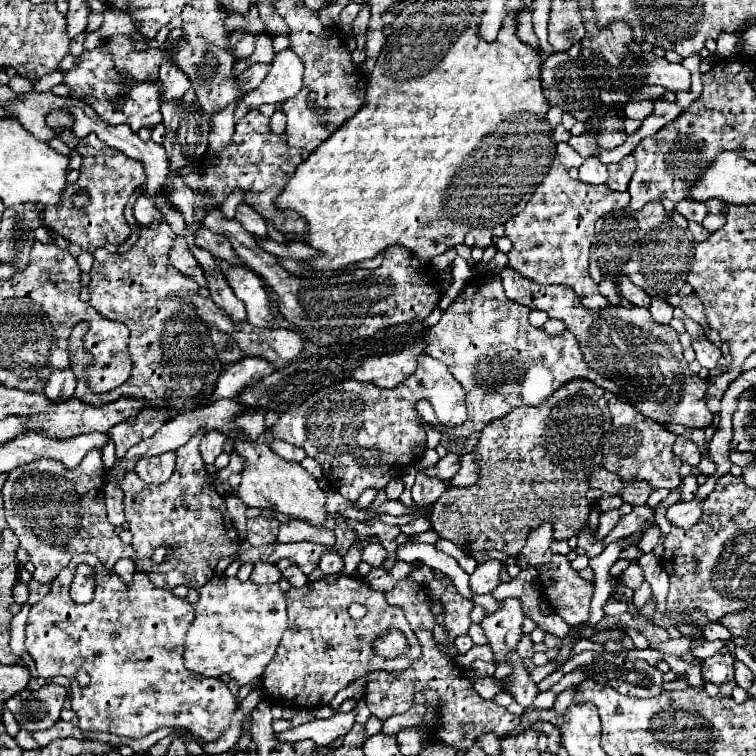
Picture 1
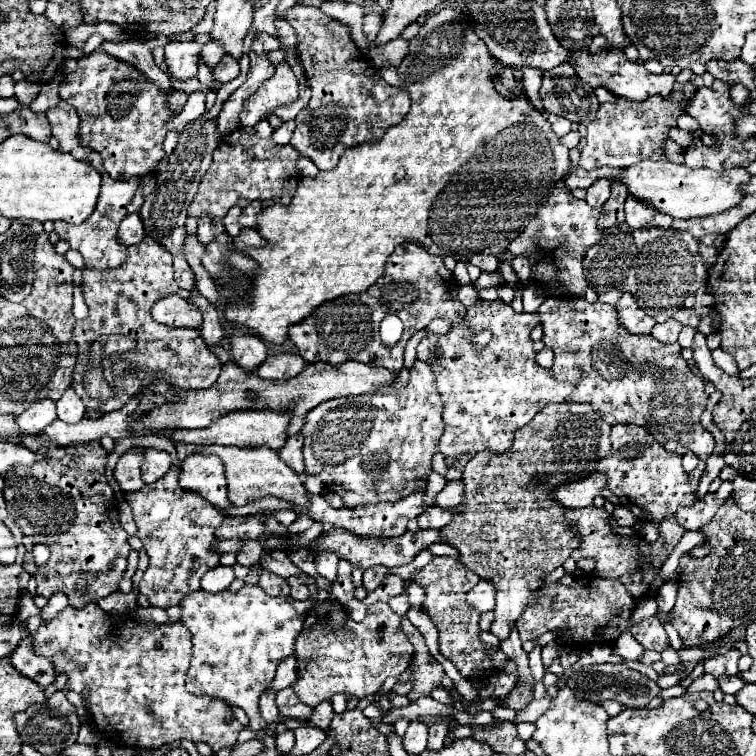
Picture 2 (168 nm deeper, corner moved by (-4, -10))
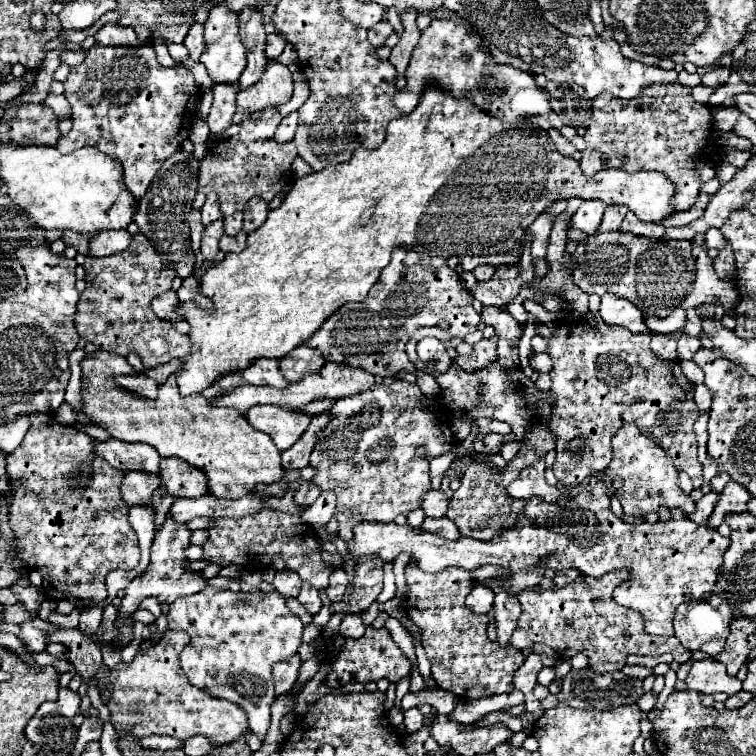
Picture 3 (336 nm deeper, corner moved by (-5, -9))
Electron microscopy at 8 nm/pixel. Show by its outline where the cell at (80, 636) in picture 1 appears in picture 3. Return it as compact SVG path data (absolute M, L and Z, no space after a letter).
M168 629L158 645L146 653L138 653L132 663L118 663L110 673L106 667L98 671L96 681L100 687L106 683L114 685L108 709L112 713L110 721L116 729L124 729L138 739L144 735L170 735L184 741L194 735L204 735L212 745L226 745L248 729L248 715L242 707L216 699L190 685L178 659L186 645L188 635L184 635L184 631Z

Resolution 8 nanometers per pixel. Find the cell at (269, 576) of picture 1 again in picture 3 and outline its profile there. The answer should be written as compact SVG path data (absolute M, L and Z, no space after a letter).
M278 571L272 583L282 597L298 597L302 587L302 579L294 571Z

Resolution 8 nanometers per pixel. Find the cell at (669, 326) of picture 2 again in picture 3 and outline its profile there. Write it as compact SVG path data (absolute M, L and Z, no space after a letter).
M662 333L652 335L650 349L662 361L676 361L678 359L678 355L676 355L676 339L670 339L670 337L662 335Z

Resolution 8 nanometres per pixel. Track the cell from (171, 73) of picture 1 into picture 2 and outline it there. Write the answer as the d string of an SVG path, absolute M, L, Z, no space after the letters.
M175 42L165 46L165 62L167 74L171 80L185 82L197 74L197 54L201 46L195 42Z

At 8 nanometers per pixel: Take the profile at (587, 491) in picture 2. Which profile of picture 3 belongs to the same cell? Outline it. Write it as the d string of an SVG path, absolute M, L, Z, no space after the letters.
M538 459L530 467L522 469L520 475L506 487L506 495L510 495L512 499L522 499L522 501L540 497L540 499L548 499L548 503L562 499L564 493L568 493L568 489L562 485L560 487L548 485L544 479L544 469L546 469L544 459Z

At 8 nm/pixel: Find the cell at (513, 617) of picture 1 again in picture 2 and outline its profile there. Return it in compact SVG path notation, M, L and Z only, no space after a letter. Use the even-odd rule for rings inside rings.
M587 402L547 404L539 414L535 414L531 424L515 432L513 444L507 452L495 454L491 450L483 450L467 462L463 470L465 498L459 506L451 510L453 520L439 532L445 544L451 544L459 550L459 558L463 560L463 564L467 564L467 568L475 570L481 578L493 582L497 590L497 606L493 610L495 620L491 624L491 634L495 634L499 640L509 638L511 628L527 608L529 592L541 588L543 578L557 566L561 566L581 544L581 538L575 534L573 526L565 522L567 508L551 496L551 490L567 482L583 480L597 472L599 458L605 458L611 450L609 432L611 426L605 424L605 420ZM537 474L545 474L547 480L539 482L537 488L531 488L531 482Z

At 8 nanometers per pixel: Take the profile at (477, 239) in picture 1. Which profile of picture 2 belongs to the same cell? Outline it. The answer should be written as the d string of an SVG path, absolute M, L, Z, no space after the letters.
M473 254L473 256L469 256L469 262L475 264L475 266L479 266L485 272L495 272L497 264L499 264L497 258L489 256L489 254Z

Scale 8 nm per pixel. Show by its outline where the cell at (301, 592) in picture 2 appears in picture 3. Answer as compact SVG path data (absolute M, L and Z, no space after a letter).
M304 583L304 585L302 585L302 591L300 591L300 595L298 595L298 601L302 603L302 607L304 607L310 615L316 615L316 613L322 609L320 595L318 595L318 591L316 591L310 583Z

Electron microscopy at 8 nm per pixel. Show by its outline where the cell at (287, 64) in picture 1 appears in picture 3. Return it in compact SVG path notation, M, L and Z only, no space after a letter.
M268 61L266 71L258 83L252 87L240 89L236 95L236 113L232 123L240 123L250 113L260 111L264 107L278 107L292 97L292 73L286 65L278 61Z

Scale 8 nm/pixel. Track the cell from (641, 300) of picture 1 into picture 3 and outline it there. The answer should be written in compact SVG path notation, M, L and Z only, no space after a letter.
M606 293L602 297L600 317L608 325L626 327L632 333L648 333L648 327L646 327L644 319L642 319L642 311L638 307L634 307L632 303L624 301L624 299L618 299L612 293Z

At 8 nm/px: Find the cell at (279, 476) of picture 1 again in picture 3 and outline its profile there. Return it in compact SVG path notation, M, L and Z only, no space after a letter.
M108 351L86 353L82 367L82 399L80 411L98 427L104 427L110 437L126 443L148 443L162 457L178 457L206 473L210 493L222 499L240 499L248 495L256 483L276 483L282 479L280 451L264 435L256 431L240 411L230 407L214 407L202 395L180 397L174 375L168 377L158 391L158 399L140 399L120 391L112 379L116 375L134 375L126 357Z

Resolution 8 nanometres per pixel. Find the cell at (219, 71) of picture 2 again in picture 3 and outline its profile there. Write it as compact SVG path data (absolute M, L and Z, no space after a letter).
M212 87L212 91L214 91L214 103L206 123L212 133L222 133L232 125L236 87Z

